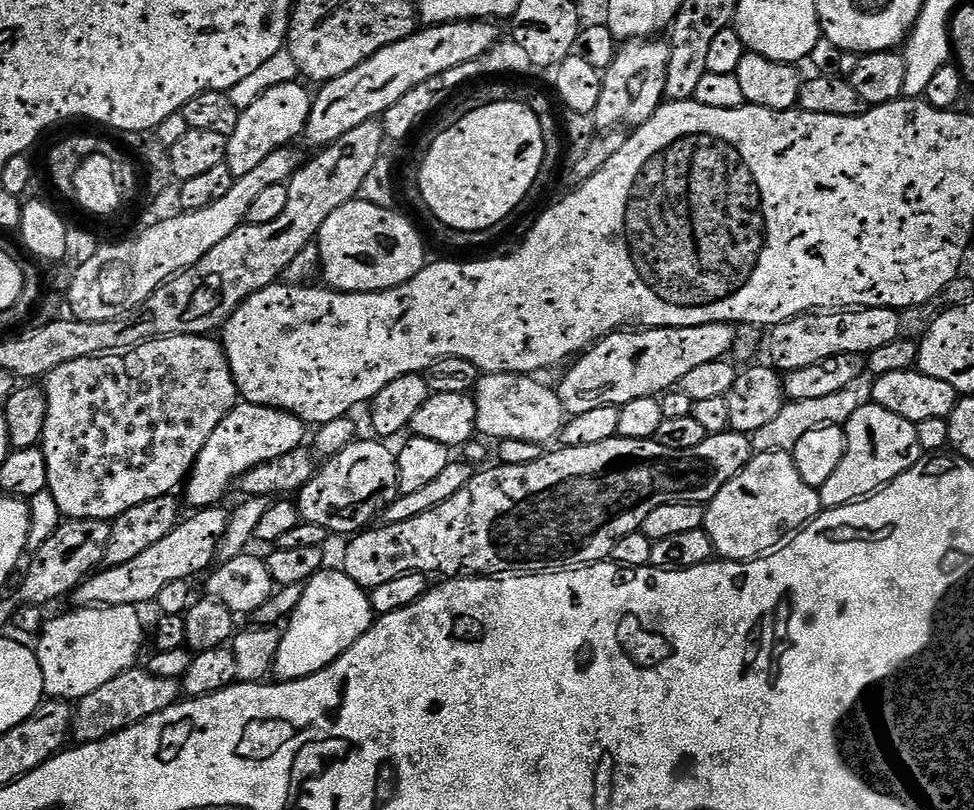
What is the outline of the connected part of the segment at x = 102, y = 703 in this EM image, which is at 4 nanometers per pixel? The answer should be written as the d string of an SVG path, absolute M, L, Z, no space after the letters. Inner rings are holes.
M144 666L127 668L122 674L118 674L118 678L110 678L106 686L94 690L94 694L86 694L86 698L78 701L72 713L71 739L77 745L105 740L150 719L162 710L170 710L170 706L177 704L181 696L181 681L158 678Z

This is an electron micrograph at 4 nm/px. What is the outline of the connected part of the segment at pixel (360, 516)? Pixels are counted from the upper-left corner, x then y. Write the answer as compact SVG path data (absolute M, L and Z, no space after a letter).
M357 438L337 456L329 456L323 461L315 478L298 493L303 523L322 526L330 534L355 534L367 529L401 495L397 453L384 445L387 443L371 439Z

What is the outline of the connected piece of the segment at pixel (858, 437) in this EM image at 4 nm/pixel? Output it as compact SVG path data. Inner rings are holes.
M871 402L861 403L859 410L843 425L845 452L841 464L827 482L826 491L840 506L876 494L894 478L910 470L922 458L918 430L906 418L882 410Z

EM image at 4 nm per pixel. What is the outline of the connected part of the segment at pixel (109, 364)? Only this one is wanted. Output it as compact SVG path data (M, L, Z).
M161 336L158 340L143 340L136 347L121 351L119 354L101 354L90 358L78 358L74 362L66 362L43 377L42 387L46 394L48 409L46 410L46 426L42 447L46 458L46 474L48 475L47 495L52 495L61 517L69 520L117 520L126 510L139 506L142 502L150 502L150 498L162 498L173 495L176 487L185 483L186 477L196 465L202 446L206 446L206 438L218 430L218 422L226 418L238 403L238 393L234 374L230 370L230 362L224 353L224 345L219 339L206 336Z

